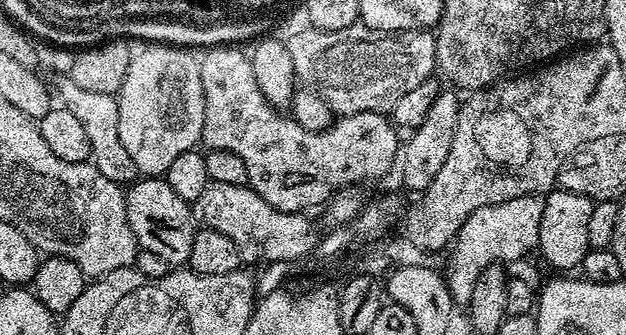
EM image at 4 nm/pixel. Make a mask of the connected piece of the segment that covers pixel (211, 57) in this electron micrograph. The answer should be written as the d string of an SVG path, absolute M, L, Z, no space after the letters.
M215 46L201 53L200 82L204 86L201 143L207 149L228 150L244 158L248 185L268 206L305 213L310 210L306 208L325 205L343 188L362 186L365 180L374 180L393 169L400 136L383 113L338 116L324 130L304 130L293 116L274 108L260 94L252 62L242 50L238 46Z

